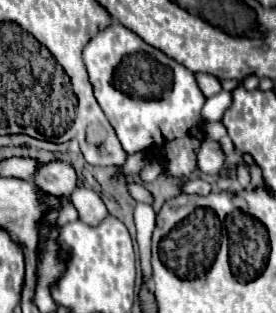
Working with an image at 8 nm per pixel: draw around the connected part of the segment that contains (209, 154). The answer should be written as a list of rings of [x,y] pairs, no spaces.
[[[203,140],[197,148],[197,168],[201,168],[201,172],[207,174],[219,174],[223,164],[225,164],[225,156],[219,142]]]

